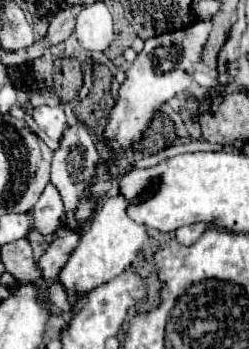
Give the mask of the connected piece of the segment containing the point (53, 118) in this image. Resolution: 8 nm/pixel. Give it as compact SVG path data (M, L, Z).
M34 106L32 108L32 118L44 130L52 140L60 140L62 132L66 128L66 116L62 108L50 108L50 106Z

